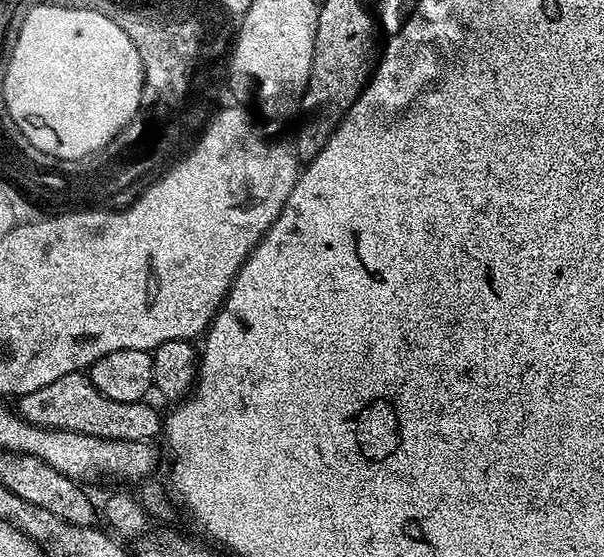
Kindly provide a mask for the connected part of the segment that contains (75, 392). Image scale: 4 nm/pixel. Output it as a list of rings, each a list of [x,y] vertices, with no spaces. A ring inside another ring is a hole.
[[[86,372],[64,374],[64,378],[56,378],[56,382],[51,382],[49,386],[32,390],[32,394],[17,401],[16,411],[22,419],[38,428],[55,428],[61,432],[88,434],[105,440],[153,441],[154,435],[157,432],[159,435],[164,428],[163,417],[158,417],[150,402],[116,402],[116,398],[100,394]]]

